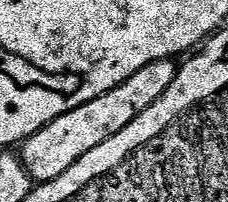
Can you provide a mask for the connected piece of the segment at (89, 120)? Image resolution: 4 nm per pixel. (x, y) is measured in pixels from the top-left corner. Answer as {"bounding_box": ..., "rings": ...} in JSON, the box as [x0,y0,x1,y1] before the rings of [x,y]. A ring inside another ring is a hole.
{"bounding_box":[19,59,178,184],"rings":[[[176,59],[151,62],[143,66],[143,70],[131,74],[127,82],[115,86],[115,90],[107,90],[107,94],[99,94],[99,98],[91,98],[91,102],[83,102],[83,106],[43,126],[43,130],[30,136],[19,148],[21,161],[27,166],[30,178],[37,184],[59,178],[59,174],[63,174],[63,170],[71,170],[71,166],[75,166],[83,154],[95,150],[95,146],[103,146],[103,142],[119,134],[123,126],[131,126],[131,122],[135,122],[135,118],[139,118],[147,106],[163,98],[163,90],[175,82],[178,67]]]}

